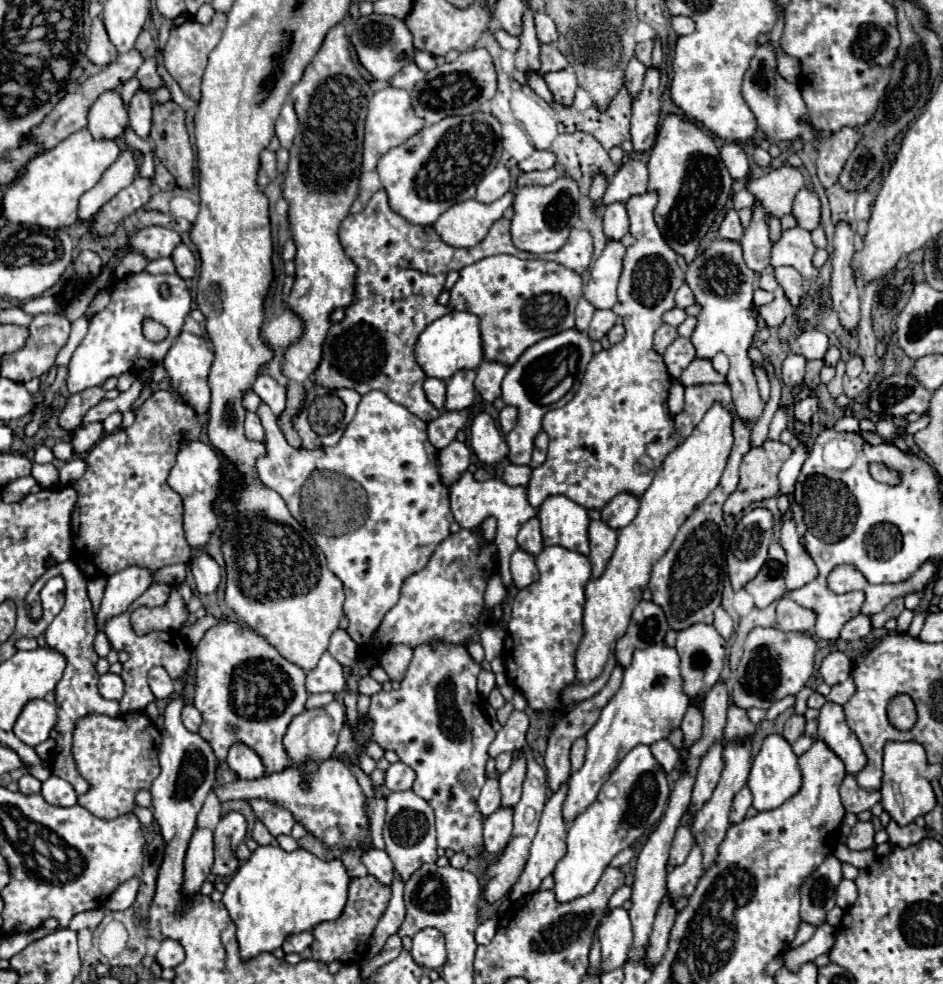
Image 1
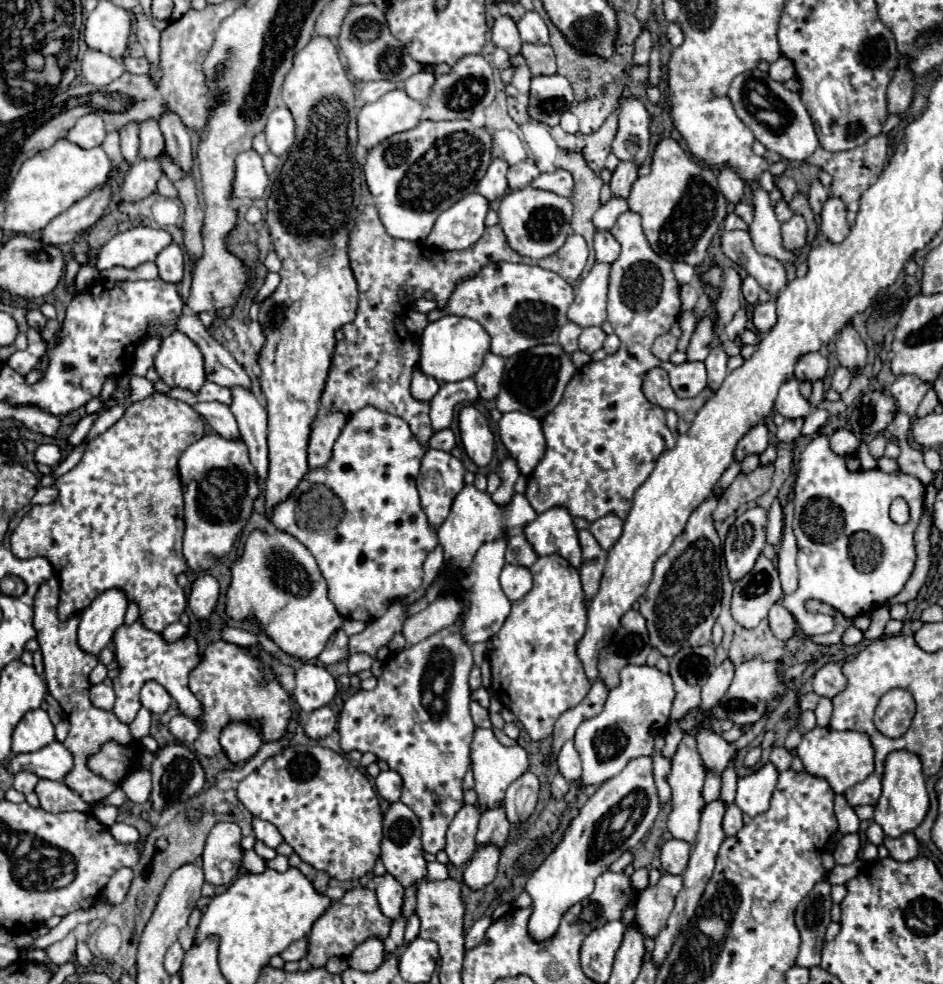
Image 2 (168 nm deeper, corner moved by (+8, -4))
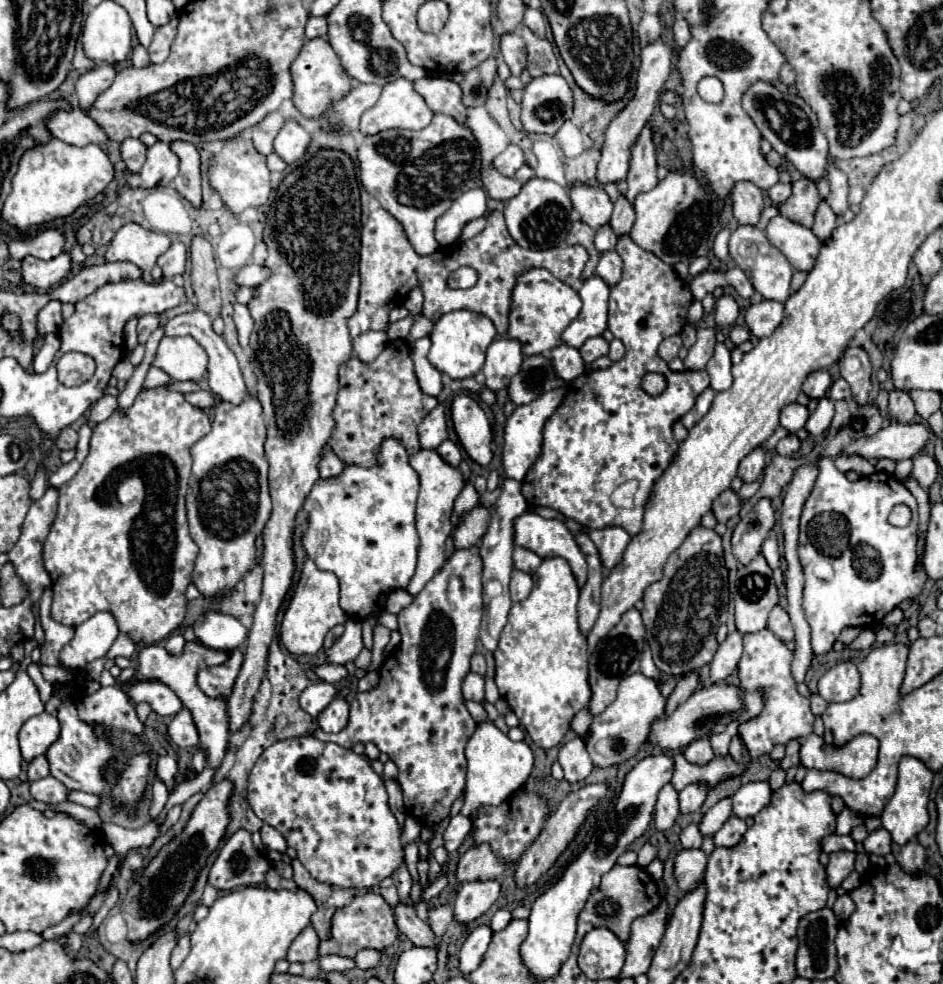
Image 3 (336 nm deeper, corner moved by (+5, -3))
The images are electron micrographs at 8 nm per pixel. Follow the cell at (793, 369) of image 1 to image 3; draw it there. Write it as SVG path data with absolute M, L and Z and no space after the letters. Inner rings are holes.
M789 404L781 412L781 426L787 428L789 432L797 432L797 430L801 430L805 426L807 418L809 418L809 410L805 406Z

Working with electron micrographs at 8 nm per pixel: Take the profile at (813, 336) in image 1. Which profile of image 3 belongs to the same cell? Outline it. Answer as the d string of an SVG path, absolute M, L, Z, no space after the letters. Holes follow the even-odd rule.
M819 370L819 372L813 372L811 376L807 376L805 384L803 384L803 392L809 396L809 398L823 398L827 396L827 390L831 386L831 376L827 370Z

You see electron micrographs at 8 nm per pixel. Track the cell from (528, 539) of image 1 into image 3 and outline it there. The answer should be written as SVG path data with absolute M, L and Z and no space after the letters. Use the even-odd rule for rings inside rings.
M515 546L515 550L513 550L513 568L523 570L527 574L533 574L535 568L539 568L539 564L541 564L541 558L535 552L531 552L527 548L521 548L521 546Z

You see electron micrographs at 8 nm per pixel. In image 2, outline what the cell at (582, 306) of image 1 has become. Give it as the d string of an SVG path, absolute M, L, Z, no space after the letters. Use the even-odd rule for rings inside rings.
M568 321L562 329L560 329L560 337L558 337L558 345L566 351L566 353L574 353L578 351L578 335L580 335L582 327L574 321Z

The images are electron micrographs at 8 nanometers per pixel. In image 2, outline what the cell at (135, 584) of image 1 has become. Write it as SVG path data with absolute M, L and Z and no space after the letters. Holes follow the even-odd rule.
M122 589L100 593L84 611L78 625L78 645L86 653L98 655L112 643L114 631L124 623L128 599Z

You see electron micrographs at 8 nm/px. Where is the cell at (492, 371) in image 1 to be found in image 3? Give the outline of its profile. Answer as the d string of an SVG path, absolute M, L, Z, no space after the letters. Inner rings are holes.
M497 338L487 348L487 360L483 366L485 374L485 386L491 390L503 390L509 386L511 378L519 372L523 362L521 342L513 338Z

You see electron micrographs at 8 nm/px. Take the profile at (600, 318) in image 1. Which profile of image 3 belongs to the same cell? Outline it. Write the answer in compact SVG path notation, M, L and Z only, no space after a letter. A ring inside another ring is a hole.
M599 336L599 338L591 338L591 340L587 340L587 342L583 344L583 348L581 348L579 352L581 352L585 364L591 364L591 362L597 360L599 356L607 356L609 344L607 344L605 338L601 338L601 336Z

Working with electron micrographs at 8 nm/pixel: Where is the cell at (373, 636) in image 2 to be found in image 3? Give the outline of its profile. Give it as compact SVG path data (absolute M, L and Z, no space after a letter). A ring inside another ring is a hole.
M349 618L345 622L345 634L329 650L325 650L327 664L345 664L349 660L355 660L357 654L361 652L361 648L363 648L361 624L353 618Z

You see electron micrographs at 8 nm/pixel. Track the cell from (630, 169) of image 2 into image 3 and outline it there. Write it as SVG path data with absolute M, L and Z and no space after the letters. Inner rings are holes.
M621 196L617 202L615 202L615 210L613 210L613 216L611 216L611 230L617 234L617 236L625 236L631 232L631 226L633 226L633 220L635 220L635 212L633 212L633 204L627 204L627 198Z

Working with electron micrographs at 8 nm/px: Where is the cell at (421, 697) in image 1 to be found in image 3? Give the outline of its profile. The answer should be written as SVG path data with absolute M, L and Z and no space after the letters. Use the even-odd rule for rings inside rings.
M479 546L459 548L443 568L427 582L413 602L397 614L401 644L379 668L379 684L369 692L357 692L345 730L327 734L321 728L311 734L323 742L353 748L355 742L375 742L399 768L397 782L403 790L405 812L423 824L439 824L465 788L465 744L477 728L463 704L463 676L475 654L475 642L483 616L481 600L483 562Z

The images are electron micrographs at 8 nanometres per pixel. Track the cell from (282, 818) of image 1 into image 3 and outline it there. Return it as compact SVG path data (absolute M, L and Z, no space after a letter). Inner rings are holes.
M263 824L261 828L261 838L263 838L263 844L271 850L277 850L277 852L285 852L287 850L287 842L285 838L269 824Z

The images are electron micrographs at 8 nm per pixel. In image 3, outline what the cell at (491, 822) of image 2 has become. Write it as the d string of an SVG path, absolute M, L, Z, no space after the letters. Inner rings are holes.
M469 848L457 864L457 882L487 882L503 878L503 864L495 864L495 856L487 848Z

